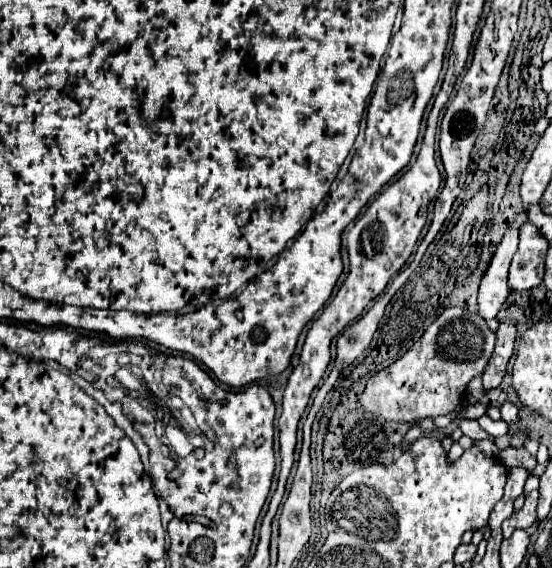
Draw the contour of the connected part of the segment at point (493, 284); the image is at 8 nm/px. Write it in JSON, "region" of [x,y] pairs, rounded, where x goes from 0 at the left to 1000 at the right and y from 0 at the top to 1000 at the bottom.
{"region":[[[953,373],[938,377],[924,391],[924,398],[920,398],[909,426],[902,430],[895,454],[891,454],[891,461],[870,496],[866,553],[873,553],[877,563],[895,560],[924,518],[920,472],[924,472],[924,458],[928,458],[931,444],[938,440],[938,412],[942,412],[942,398],[949,391],[953,391]]]}

